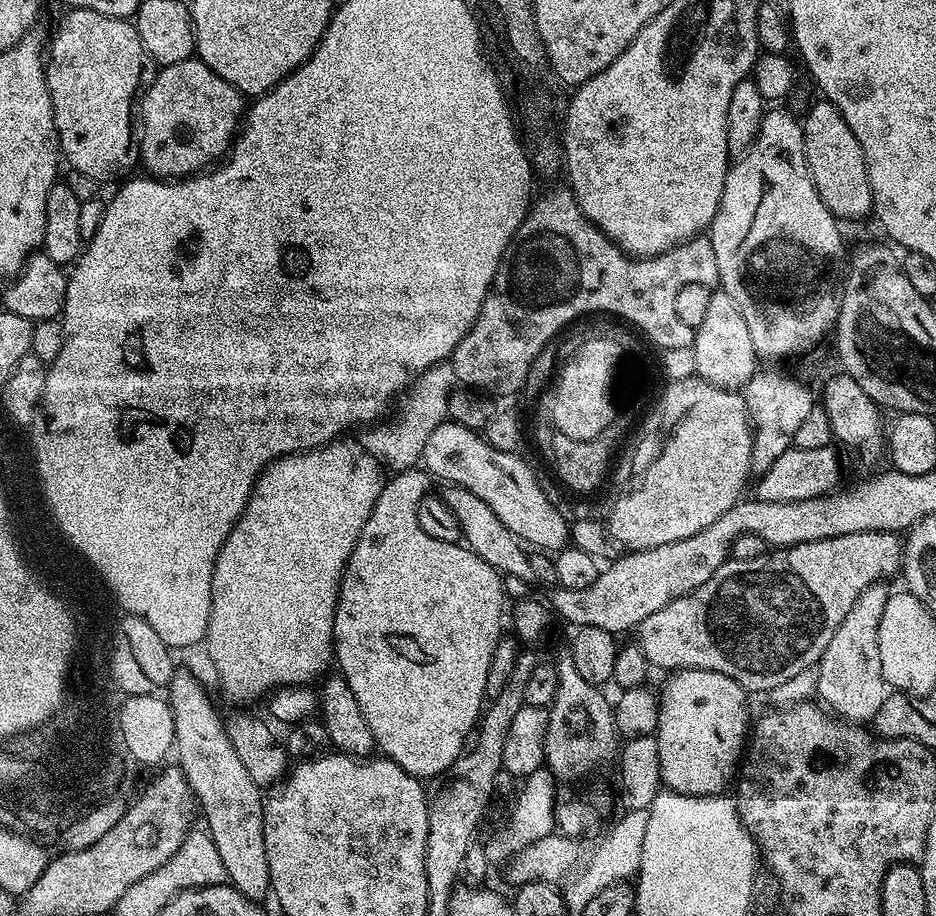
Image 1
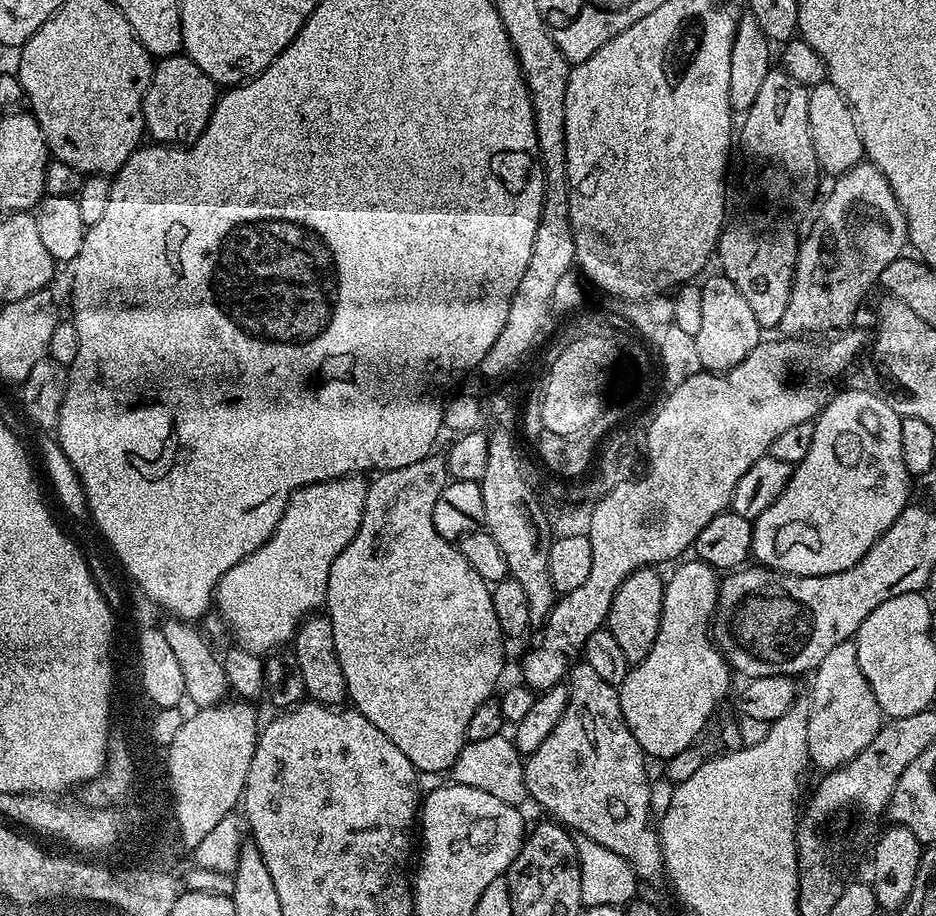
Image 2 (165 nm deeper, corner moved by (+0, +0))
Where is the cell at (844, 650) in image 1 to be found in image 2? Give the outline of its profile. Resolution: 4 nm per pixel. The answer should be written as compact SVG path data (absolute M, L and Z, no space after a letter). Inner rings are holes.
M852 640L842 642L834 650L830 650L830 654L826 654L826 658L822 658L820 665L811 673L810 679L812 679L812 693L807 697L810 702L810 722L806 726L809 761L824 768L820 770L841 768L843 764L862 754L862 750L866 750L866 746L874 742L874 734L878 734L878 730L882 727L878 698L874 698L874 690L870 690L870 682L866 682L858 666L856 645Z

